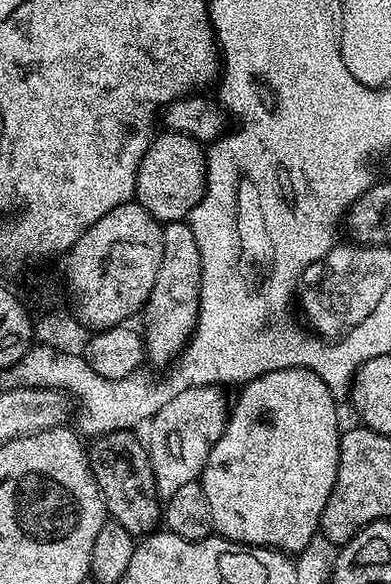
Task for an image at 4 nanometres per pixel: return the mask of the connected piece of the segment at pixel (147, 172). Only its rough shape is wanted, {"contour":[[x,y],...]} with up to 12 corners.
{"contour":[[169,130],[140,159],[134,199],[161,224],[204,196],[206,151]]}

